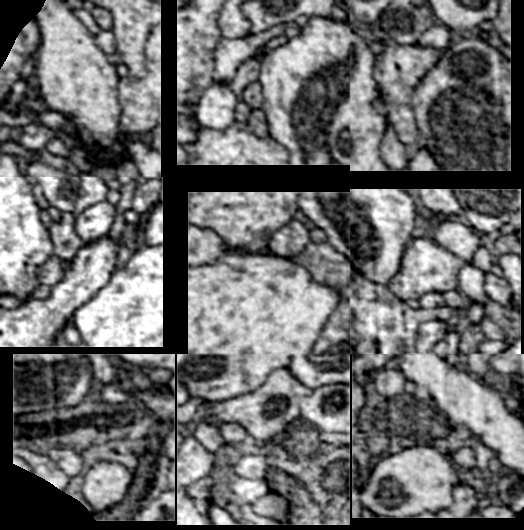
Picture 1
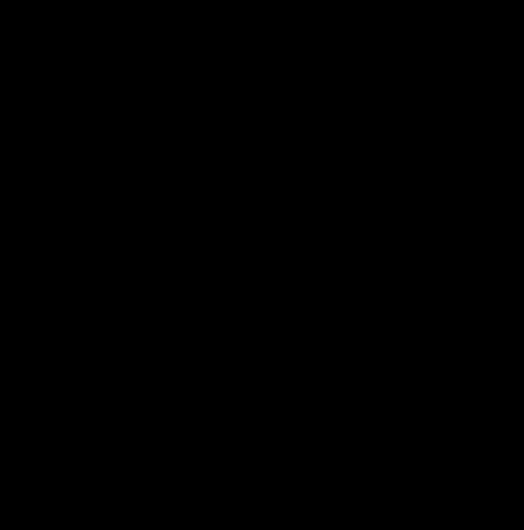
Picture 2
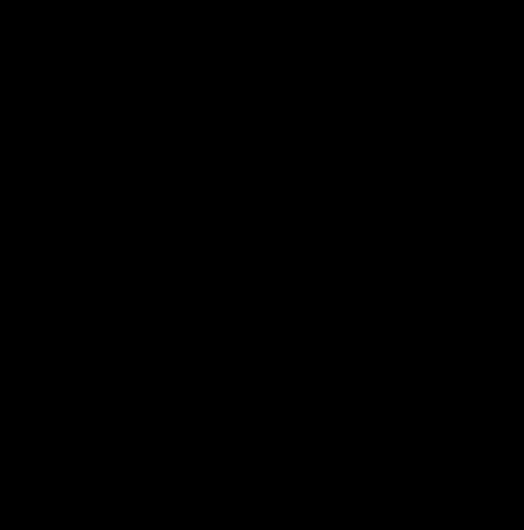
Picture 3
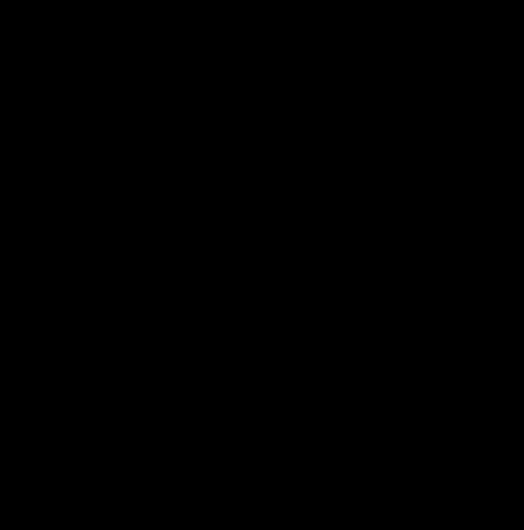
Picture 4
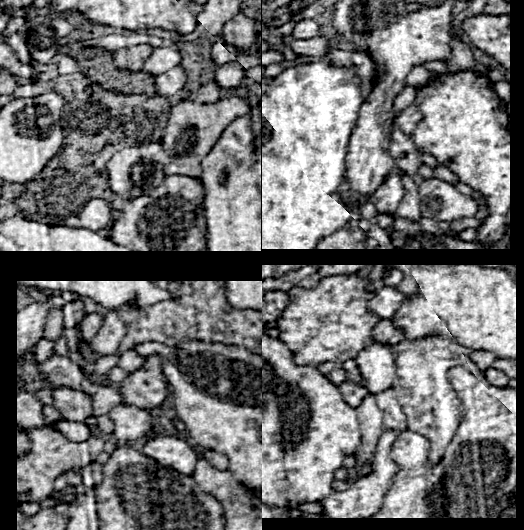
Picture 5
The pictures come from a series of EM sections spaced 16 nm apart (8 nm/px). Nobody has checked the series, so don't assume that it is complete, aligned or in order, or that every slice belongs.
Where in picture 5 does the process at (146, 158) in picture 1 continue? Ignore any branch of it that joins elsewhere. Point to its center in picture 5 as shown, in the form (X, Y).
(385, 304)

